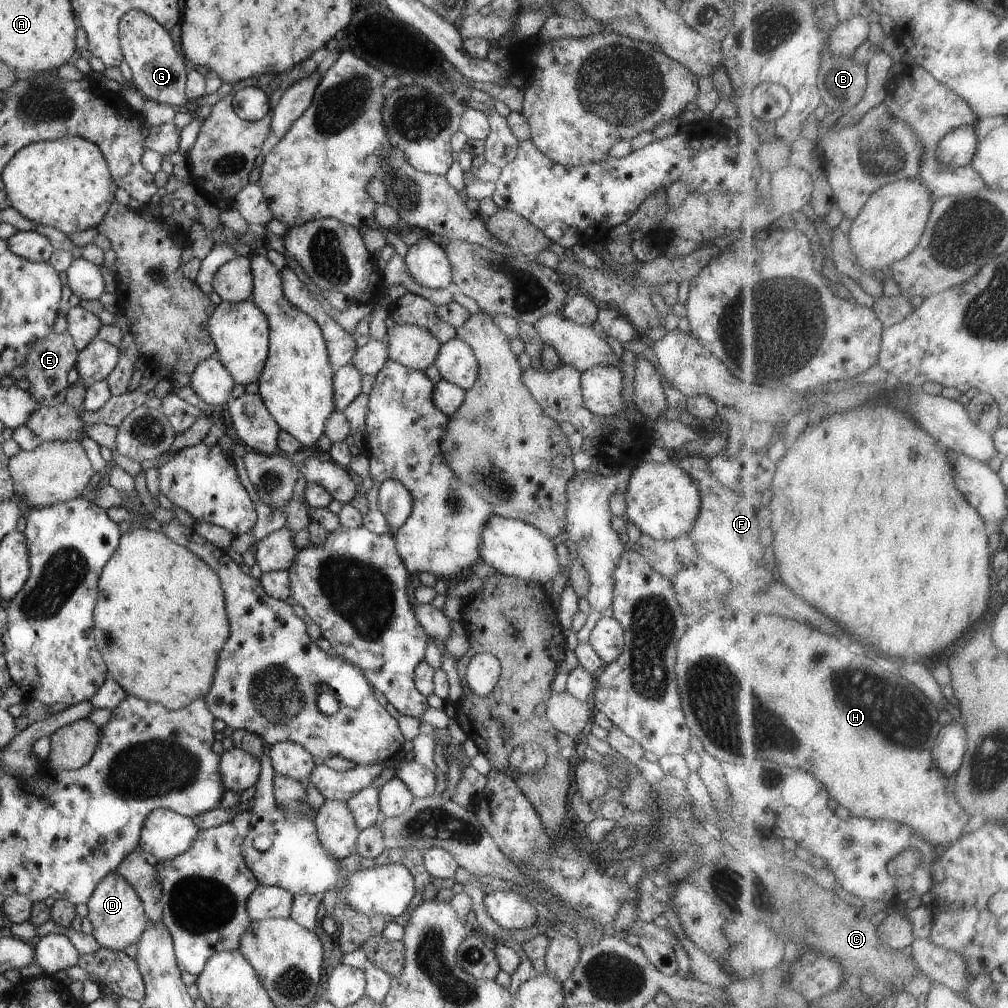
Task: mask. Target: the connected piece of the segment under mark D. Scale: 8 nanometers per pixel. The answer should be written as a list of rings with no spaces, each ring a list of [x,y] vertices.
[[[116,871],[107,874],[94,889],[88,899],[88,918],[92,922],[92,936],[101,947],[123,951],[127,946],[141,939],[148,917],[143,909],[140,897],[134,887]]]

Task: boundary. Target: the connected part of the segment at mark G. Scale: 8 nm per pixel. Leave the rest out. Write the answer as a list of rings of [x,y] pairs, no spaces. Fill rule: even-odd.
[[[140,9],[124,13],[119,20],[119,43],[123,60],[132,70],[136,90],[145,98],[174,107],[186,104],[185,86],[189,73],[185,56],[178,52],[169,31]]]

